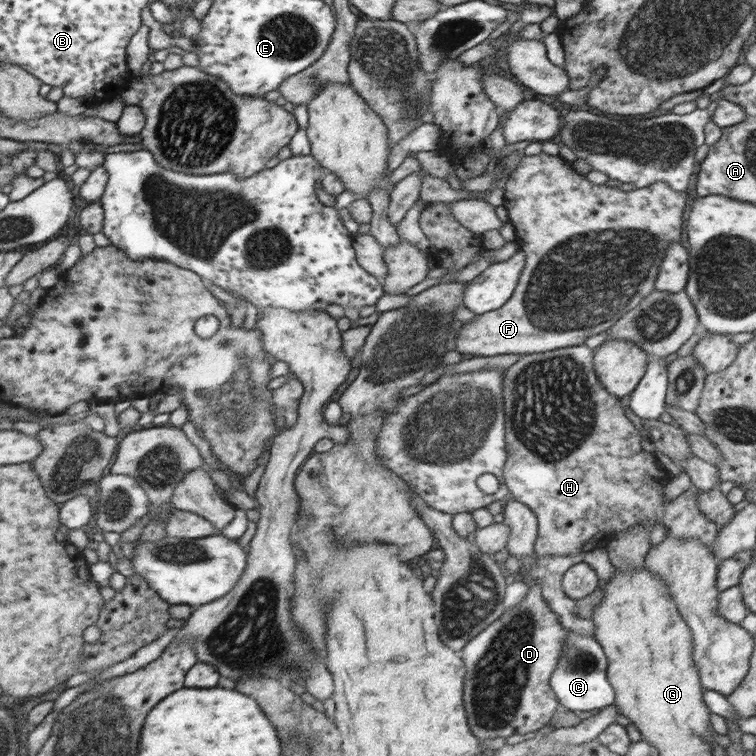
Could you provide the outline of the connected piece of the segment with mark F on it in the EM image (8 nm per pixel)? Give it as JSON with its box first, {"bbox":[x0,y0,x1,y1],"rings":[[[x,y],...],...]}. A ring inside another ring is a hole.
{"bbox":[455,152,685,357],"rings":[[[541,152],[523,155],[502,189],[502,205],[514,228],[513,241],[526,255],[526,264],[511,296],[500,308],[476,315],[459,327],[455,350],[465,357],[527,355],[583,344],[587,336],[609,328],[654,290],[657,268],[667,245],[679,240],[685,194],[671,190],[665,182],[629,191],[595,185],[575,173],[571,164],[558,155]]]}

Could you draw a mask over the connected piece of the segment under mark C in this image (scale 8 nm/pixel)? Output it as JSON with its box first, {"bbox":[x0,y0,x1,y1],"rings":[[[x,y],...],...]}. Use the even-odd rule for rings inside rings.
{"bbox":[550,631,614,710],"rings":[[[567,631],[567,640],[562,642],[561,658],[550,676],[550,688],[558,698],[561,709],[599,710],[614,702],[614,689],[606,674],[607,659],[597,640],[591,635]]]}

